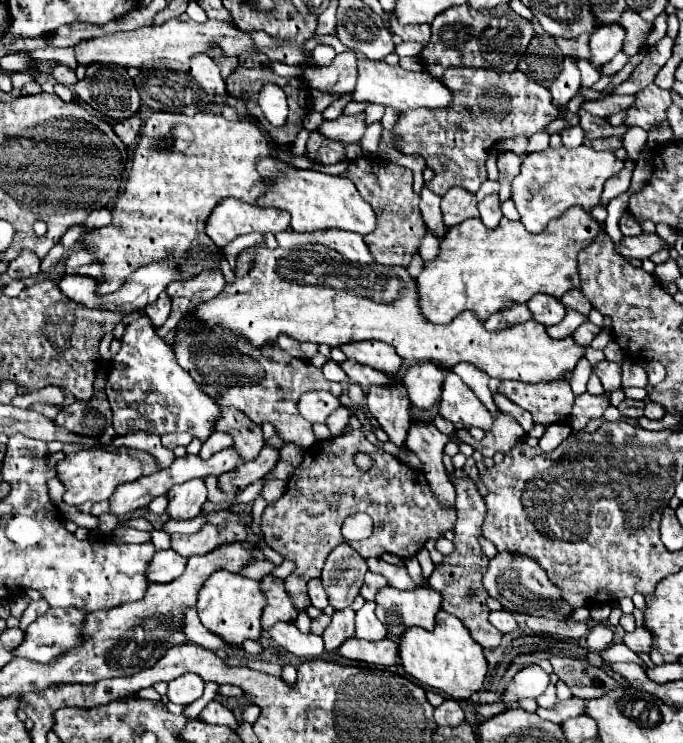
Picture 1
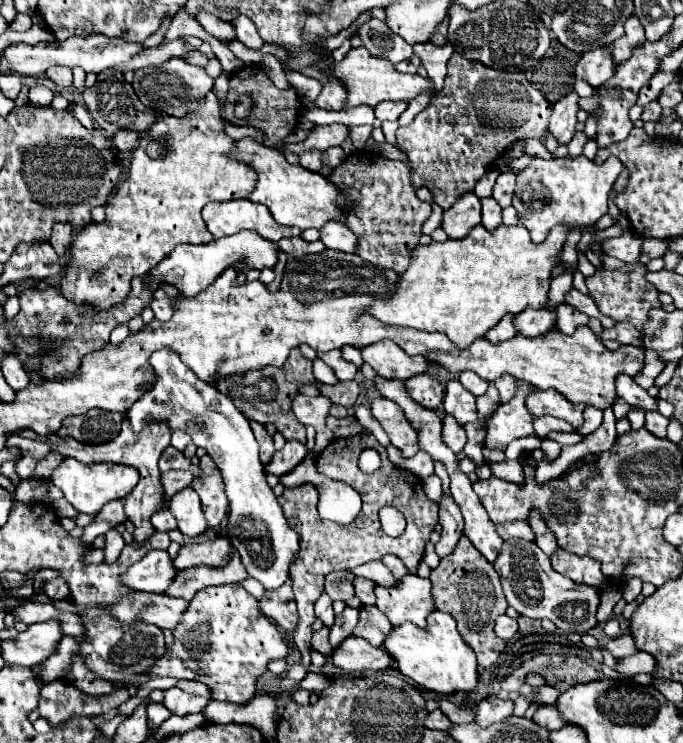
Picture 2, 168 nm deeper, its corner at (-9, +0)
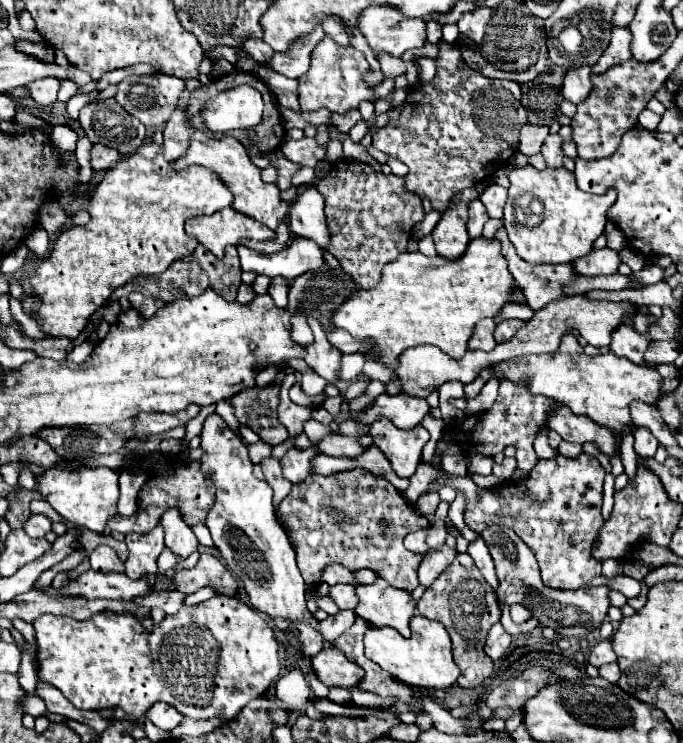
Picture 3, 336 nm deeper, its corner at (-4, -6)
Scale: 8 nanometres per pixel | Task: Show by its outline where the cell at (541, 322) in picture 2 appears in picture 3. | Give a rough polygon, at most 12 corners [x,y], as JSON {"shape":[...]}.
{"shape":[[521,319],[497,323],[497,343],[509,341],[525,325]]}

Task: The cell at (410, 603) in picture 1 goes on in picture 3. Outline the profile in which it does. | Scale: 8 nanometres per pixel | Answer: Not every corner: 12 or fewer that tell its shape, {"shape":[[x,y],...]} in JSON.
{"shape":[[385,579],[359,585],[355,613],[409,635],[417,601]]}

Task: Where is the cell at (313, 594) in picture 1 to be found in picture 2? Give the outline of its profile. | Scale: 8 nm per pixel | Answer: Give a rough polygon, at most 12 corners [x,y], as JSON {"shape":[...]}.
{"shape":[[326,593],[314,603],[316,619],[334,625],[332,599]]}

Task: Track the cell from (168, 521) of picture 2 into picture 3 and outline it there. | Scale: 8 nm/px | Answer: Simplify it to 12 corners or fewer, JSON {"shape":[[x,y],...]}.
{"shape":[[165,547],[157,560],[159,573],[174,569],[181,560]]}

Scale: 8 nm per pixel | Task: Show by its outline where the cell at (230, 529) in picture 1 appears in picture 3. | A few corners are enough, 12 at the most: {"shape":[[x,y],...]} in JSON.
{"shape":[[203,553],[195,567],[177,571],[175,589],[193,593],[211,585],[235,595],[237,579],[225,565]]}

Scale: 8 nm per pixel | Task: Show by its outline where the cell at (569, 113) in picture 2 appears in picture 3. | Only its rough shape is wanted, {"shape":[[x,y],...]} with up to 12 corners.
{"shape":[[559,133],[545,139],[541,153],[547,167],[561,167],[563,155]]}

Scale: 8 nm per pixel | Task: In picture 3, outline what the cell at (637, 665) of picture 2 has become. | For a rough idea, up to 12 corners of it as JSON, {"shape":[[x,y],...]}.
{"shape":[[617,663],[601,665],[599,675],[609,683],[617,683],[621,677]]}

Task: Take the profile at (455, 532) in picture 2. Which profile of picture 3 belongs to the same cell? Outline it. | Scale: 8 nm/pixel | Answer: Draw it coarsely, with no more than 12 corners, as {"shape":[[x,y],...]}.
{"shape":[[443,545],[427,551],[417,575],[429,587],[457,557],[457,549]]}

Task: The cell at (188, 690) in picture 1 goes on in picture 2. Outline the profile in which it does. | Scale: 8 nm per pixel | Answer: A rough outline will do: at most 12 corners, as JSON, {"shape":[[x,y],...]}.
{"shape":[[178,687],[164,691],[164,707],[184,717],[200,713],[208,697],[188,695]]}

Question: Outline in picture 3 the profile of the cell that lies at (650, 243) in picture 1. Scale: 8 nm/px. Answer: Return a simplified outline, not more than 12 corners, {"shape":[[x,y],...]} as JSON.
{"shape":[[593,249],[573,261],[579,275],[611,275],[619,269],[617,251]]}

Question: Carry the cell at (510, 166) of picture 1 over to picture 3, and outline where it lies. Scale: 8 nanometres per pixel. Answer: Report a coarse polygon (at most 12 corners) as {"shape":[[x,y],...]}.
{"shape":[[491,183],[479,199],[489,217],[503,217],[507,189]]}

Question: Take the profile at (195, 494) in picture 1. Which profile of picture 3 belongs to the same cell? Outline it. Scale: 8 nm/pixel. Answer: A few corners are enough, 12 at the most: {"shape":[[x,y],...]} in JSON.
{"shape":[[177,509],[165,511],[165,545],[185,559],[197,549],[193,529]]}

